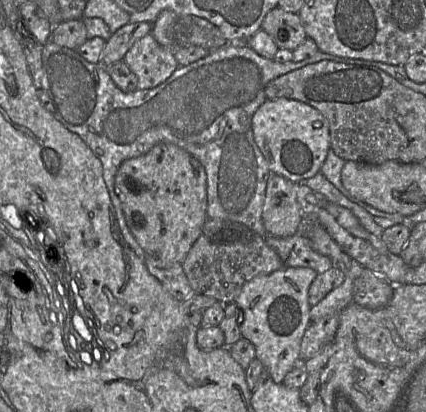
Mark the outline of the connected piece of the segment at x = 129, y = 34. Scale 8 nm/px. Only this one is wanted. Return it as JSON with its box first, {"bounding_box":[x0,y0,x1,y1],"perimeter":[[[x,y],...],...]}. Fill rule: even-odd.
{"bounding_box":[100,22,152,65],"perimeter":[[[148,22],[129,23],[122,26],[106,40],[100,55],[100,64],[110,65],[124,60],[126,53],[134,43],[142,37],[150,34],[152,24]]]}

